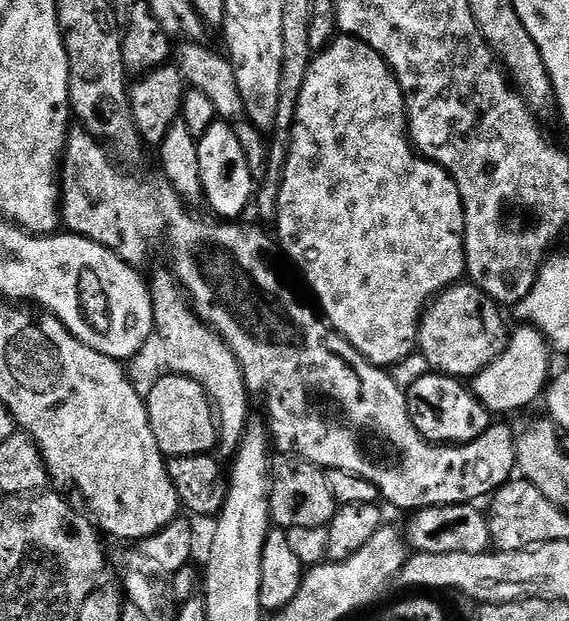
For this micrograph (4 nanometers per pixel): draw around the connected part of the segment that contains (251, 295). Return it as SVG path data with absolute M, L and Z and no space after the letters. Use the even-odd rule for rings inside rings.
M73 127L69 130L69 139L65 143L63 154L63 168L61 171L61 183L63 192L61 195L61 220L64 228L70 233L78 233L80 237L91 239L103 247L107 247L112 253L118 253L127 264L134 267L144 266L144 261L149 257L149 241L165 241L165 249L169 252L168 264L171 272L177 278L182 289L185 290L192 306L197 311L197 316L210 325L218 335L231 347L233 354L237 356L241 363L241 370L245 375L245 384L249 386L250 394L266 393L269 396L269 421L267 428L271 434L271 441L274 446L282 449L282 454L292 455L302 461L310 461L313 465L320 465L322 469L328 471L338 469L359 475L363 479L373 481L375 487L379 487L382 498L390 501L397 509L409 509L416 511L427 507L439 507L440 505L467 505L480 502L480 497L484 499L492 498L493 494L502 485L508 485L517 469L517 439L518 434L513 433L509 425L490 424L486 433L479 435L479 439L468 441L465 445L437 445L433 441L427 440L421 435L409 414L409 398L406 390L397 385L395 379L382 366L372 365L367 358L361 354L345 337L342 337L328 321L319 316L318 310L312 304L308 305L295 290L289 286L289 281L281 277L281 265L277 262L279 258L279 245L272 236L269 237L257 225L237 225L241 223L222 223L212 216L200 217L197 213L192 213L190 206L181 200L168 178L164 175L158 177L136 177L133 173L124 173L120 169L122 166L111 156L110 150L96 137L92 137L84 127Z

